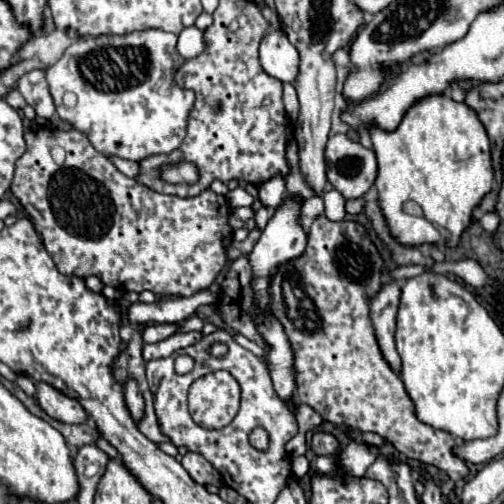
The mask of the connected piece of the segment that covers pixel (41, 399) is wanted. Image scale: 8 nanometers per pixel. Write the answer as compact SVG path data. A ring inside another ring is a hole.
M35 383L35 389L37 389L35 393L37 403L49 417L63 421L63 423L75 423L75 425L85 423L87 413L77 399L63 395L49 383Z

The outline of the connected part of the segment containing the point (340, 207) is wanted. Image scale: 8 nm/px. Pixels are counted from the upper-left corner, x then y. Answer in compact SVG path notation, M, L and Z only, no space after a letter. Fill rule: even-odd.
M325 191L323 199L325 199L325 215L331 221L339 221L339 219L345 217L345 199L343 199L341 193Z

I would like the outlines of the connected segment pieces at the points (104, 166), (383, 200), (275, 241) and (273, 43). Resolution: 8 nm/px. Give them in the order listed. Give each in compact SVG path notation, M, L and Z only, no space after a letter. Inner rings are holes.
M33 127L25 133L25 141L27 151L15 163L11 191L19 199L23 209L31 215L45 249L49 251L51 259L63 275L95 275L103 281L103 285L135 293L149 289L155 295L191 297L207 289L215 281L219 271L225 267L225 247L229 245L233 233L227 223L229 203L225 197L213 193L211 189L205 189L195 197L157 193L141 185L137 179L125 177L105 155L95 151L89 139L79 131ZM55 145L63 147L67 153L65 163L61 167L51 157L51 149Z
M445 93L427 95L419 99L419 103L413 103L407 109L407 115L403 115L403 121L395 131L383 131L381 127L371 125L369 135L379 163L379 173L375 179L379 191L379 205L391 227L393 237L397 237L397 241L403 245L443 243L447 247L455 247L459 243L459 235L465 231L465 227L471 221L473 209L491 191L491 183L493 183L489 139L475 111L471 111L471 107L467 107L465 103L453 101ZM407 199L413 199L421 205L423 217L411 217L403 213L401 205Z
M287 195L281 205L275 209L273 217L269 219L267 227L263 229L257 245L253 247L251 251L251 267L253 267L253 287L255 287L255 301L259 307L267 307L269 305L269 295L267 295L267 289L269 289L269 281L271 281L271 275L277 271L277 267L289 259L295 259L299 257L303 251L305 251L305 245L307 245L307 235L299 223L301 215L301 203L303 199L301 197L291 197Z
M271 31L263 37L259 59L263 71L279 81L293 83L299 73L299 53L283 31Z

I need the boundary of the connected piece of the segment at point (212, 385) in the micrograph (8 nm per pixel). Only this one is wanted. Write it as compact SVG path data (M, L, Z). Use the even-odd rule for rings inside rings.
M213 371L189 387L189 413L205 429L223 429L225 415L237 413L239 383L227 371Z

